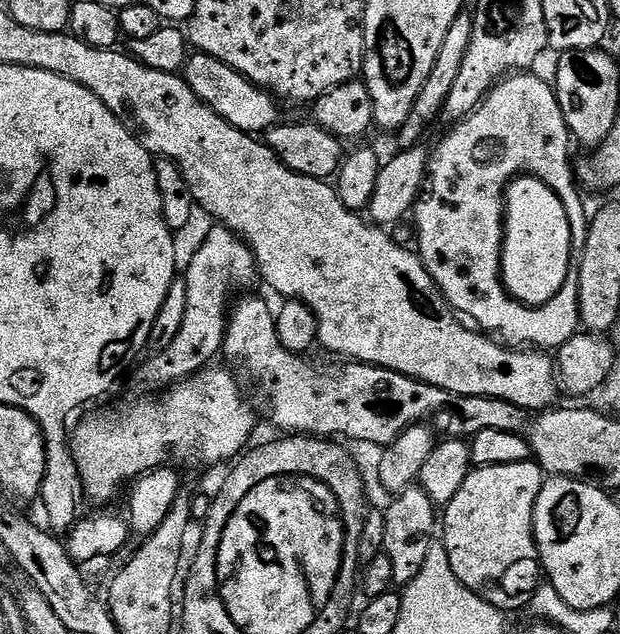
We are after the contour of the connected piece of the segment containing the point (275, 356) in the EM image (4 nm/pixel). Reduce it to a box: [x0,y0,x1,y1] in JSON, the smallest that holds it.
[223,297,526,447]

